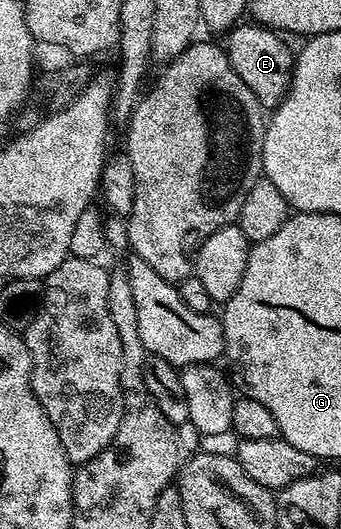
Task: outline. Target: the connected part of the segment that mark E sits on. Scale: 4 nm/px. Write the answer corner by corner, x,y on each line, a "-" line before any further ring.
243,21
226,32
225,39
225,50
233,69
237,69
237,77
241,77
241,81
253,89
253,97
257,97
264,109
278,107
287,95
293,70
293,51
287,48
283,40
286,38
272,28

